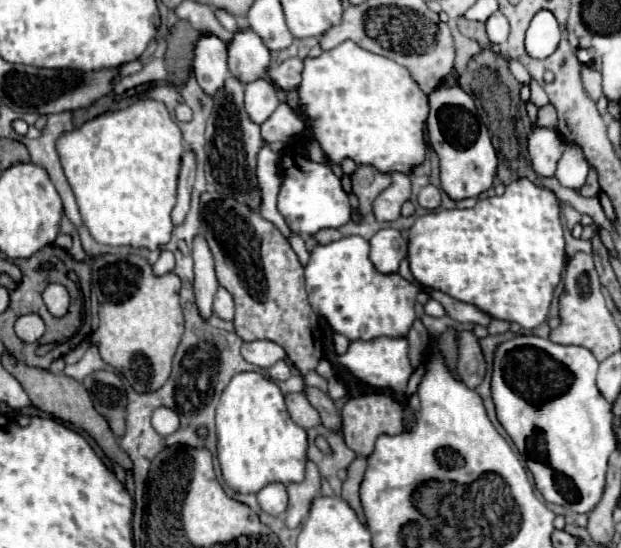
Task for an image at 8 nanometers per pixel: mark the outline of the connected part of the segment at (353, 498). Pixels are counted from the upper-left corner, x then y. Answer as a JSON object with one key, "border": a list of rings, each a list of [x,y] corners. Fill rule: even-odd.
{"border":[[[357,457],[351,467],[347,469],[347,479],[343,483],[343,501],[347,501],[351,505],[351,509],[359,515],[359,519],[365,523],[363,517],[363,509],[361,509],[361,501],[359,501],[359,487],[363,481],[363,473],[365,473],[365,459]]]}

